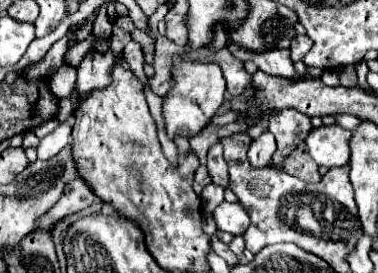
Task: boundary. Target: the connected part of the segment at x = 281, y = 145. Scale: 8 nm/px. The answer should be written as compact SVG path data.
M285 110L285 112L277 112L271 120L267 130L275 136L277 140L277 150L269 160L269 168L277 168L283 170L283 162L285 156L289 156L289 152L293 152L293 148L297 148L297 144L301 144L305 140L305 136L313 130L311 118L297 112L297 110Z

